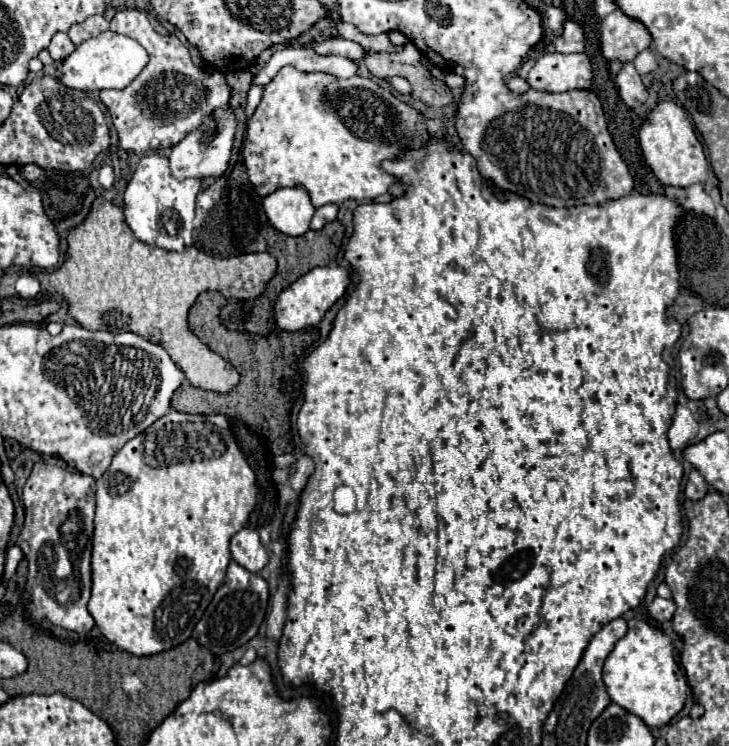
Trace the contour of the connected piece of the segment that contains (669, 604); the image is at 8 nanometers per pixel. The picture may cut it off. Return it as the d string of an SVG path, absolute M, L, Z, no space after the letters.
M655 598L649 606L649 614L659 620L659 622L665 622L665 620L671 620L673 614L675 614L675 602L673 600L665 600L665 598Z

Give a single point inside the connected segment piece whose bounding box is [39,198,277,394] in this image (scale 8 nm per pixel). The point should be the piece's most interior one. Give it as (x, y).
(112, 282)

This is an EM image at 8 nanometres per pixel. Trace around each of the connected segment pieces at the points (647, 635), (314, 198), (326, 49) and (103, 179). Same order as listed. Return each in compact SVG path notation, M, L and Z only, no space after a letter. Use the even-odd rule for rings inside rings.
M637 618L627 620L627 634L607 656L603 682L611 700L627 712L639 716L649 728L669 724L683 710L687 700L687 680L673 658L671 638Z
M285 66L279 70L279 74L265 86L265 92L263 92L263 98L257 106L257 110L253 112L251 118L247 118L247 140L245 140L245 146L243 146L243 160L245 160L245 166L247 166L247 174L251 172L249 180L251 184L255 186L257 194L259 196L267 196L283 186L301 186L309 192L311 196L311 202L315 208L319 206L325 206L325 204L341 204L345 200L375 200L377 196L389 192L389 188L393 184L397 184L399 180L391 174L387 174L383 168L381 168L381 162L383 160L397 160L403 152L411 152L415 148L425 148L427 142L431 140L431 132L427 128L427 120L425 120L425 114L413 106L409 106L407 102L399 100L391 90L387 88L381 88L377 82L369 80L369 78L361 78L361 76L353 76L353 78L335 78L331 74L321 74L321 72L313 72L313 74L307 74L307 72L299 72L297 68L291 68L291 66Z
M327 38L321 44L315 44L313 50L317 54L323 54L323 56L335 54L335 56L351 58L355 62L359 62L363 58L363 48L359 44L355 44L355 42L351 42L351 40L345 40L345 38Z
M101 166L99 170L99 182L103 188L113 188L113 182L115 182L115 174L113 174L113 168L111 166Z

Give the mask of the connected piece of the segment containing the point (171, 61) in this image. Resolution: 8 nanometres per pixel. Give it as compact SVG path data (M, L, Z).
M119 10L111 20L111 32L121 32L133 40L137 40L149 52L147 68L123 90L103 90L99 94L101 102L109 108L113 124L119 134L119 146L127 152L147 152L147 150L165 150L183 140L189 132L193 132L207 114L215 108L225 108L229 104L231 90L223 78L223 74L205 74L197 66L193 66L189 50L179 42L177 36L161 36L153 30L147 20L147 14L141 10Z

